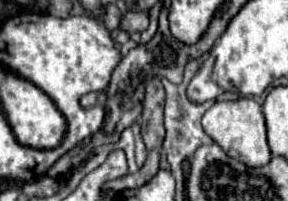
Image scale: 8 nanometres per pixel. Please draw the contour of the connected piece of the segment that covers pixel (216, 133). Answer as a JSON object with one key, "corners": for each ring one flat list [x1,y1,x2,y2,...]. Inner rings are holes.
{"corners":[[238,98,234,102,214,102,214,106,202,116,202,128,228,156,234,156,234,160,242,160,250,168,260,168,272,158,266,142,266,122,262,106,252,98]]}

